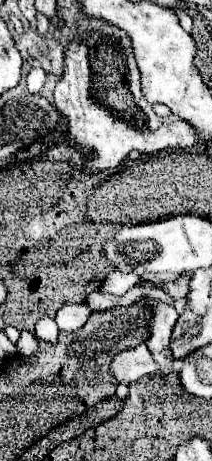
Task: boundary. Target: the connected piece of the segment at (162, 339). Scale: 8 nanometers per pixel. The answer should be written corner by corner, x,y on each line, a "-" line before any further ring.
148,296
142,298
140,304
148,306
148,310
152,314
152,318
148,322
150,336
146,340
146,346
154,358
154,362
160,366
162,376
166,378
172,372
172,362
174,362
174,356
170,354
170,334
178,320
178,312
170,304
148,298

